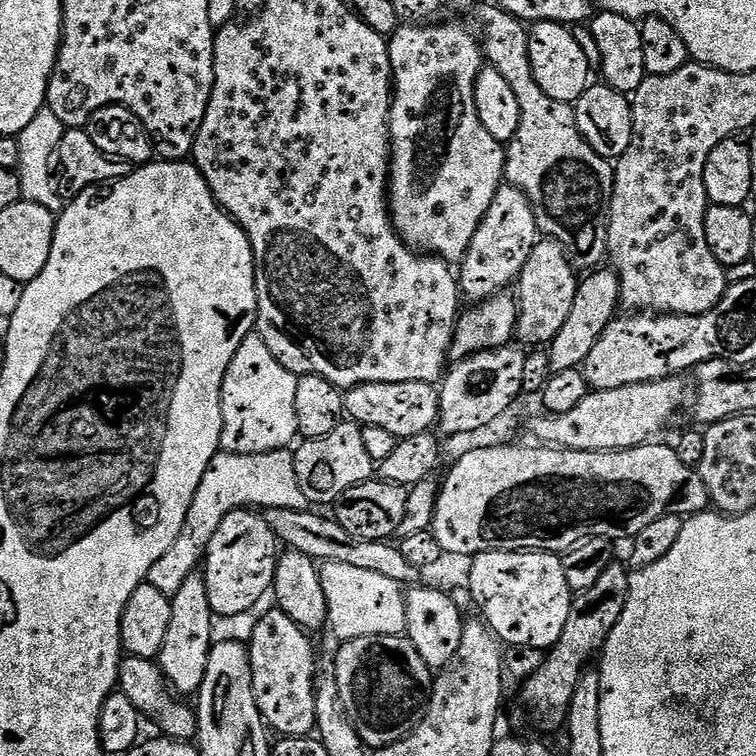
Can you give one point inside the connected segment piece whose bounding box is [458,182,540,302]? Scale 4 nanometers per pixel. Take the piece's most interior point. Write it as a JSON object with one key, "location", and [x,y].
{"location":[508,232]}

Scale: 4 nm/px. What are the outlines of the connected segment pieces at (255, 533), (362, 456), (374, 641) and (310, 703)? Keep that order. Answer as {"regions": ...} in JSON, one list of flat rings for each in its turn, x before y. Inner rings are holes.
{"regions":[[[259,511,228,512,226,518,222,518,222,526,218,526,214,538,210,538,208,551,205,552,202,561,202,575,206,582,206,598,210,598,210,606,217,617,244,616,264,595,267,597,271,593,278,559,276,548,278,549,278,541,274,530,270,530,270,526]],[[341,422,330,430,330,434,322,434,322,438,304,440,300,449,294,452,294,474,298,474,298,486,302,494,306,494,309,505,335,505,339,496,346,494,350,486,365,484,373,479,374,462,363,444,362,427,355,422]],[[407,635,354,638,343,641,339,647,340,649,336,652,336,661,334,661,338,694,362,742,369,749,375,750,407,738,422,722,424,709,428,707,428,700,432,696,434,672,426,666,426,662,422,662,422,654,414,650]],[[273,607,252,628,252,640,247,641,252,667,252,681,254,682,254,698,258,702,258,710,262,714,265,725,273,733,281,737,308,736,316,727,314,718,314,702,316,701,316,654,312,650,313,637,305,633,278,607]]]}

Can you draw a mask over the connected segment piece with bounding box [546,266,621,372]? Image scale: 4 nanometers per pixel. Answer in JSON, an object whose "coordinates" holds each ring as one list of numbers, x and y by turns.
{"coordinates":[[601,266,587,273,588,277,580,280,578,290,574,294,574,306,570,309,570,315,558,330,558,334,547,345,546,351,550,358,550,366,553,372,580,368,586,362,590,350,602,338,602,330,610,326,610,322,616,319,620,302,620,279,611,267]]}

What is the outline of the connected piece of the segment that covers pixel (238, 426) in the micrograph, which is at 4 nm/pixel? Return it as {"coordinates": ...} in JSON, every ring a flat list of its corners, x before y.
{"coordinates":[[253,330,249,336,242,338,242,346,238,346,238,354,230,362,226,370,226,378,222,382,222,438,221,449,233,452,235,456,250,454,266,454,279,448,288,448,292,439,298,436,298,414,294,414,294,398,298,394,298,377,295,372,286,370,274,354,270,354,270,346]]}

